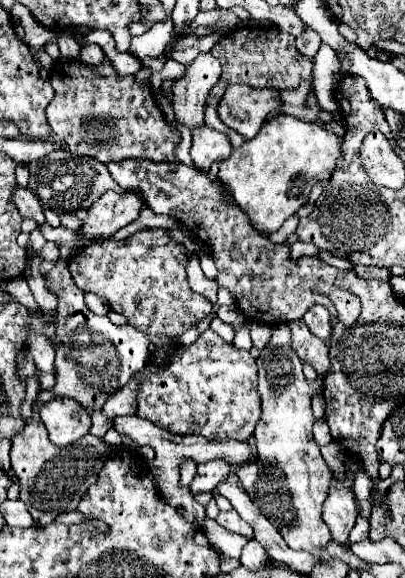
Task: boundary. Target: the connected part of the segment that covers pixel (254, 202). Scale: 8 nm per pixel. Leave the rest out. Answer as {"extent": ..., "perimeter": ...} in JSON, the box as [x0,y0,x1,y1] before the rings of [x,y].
{"extent":[219,115,343,235],"perimeter":[[[279,115],[265,123],[255,139],[245,141],[229,159],[221,161],[219,183],[233,203],[247,213],[253,229],[261,235],[271,235],[307,201],[315,183],[331,177],[341,159],[343,151],[331,129]]]}

